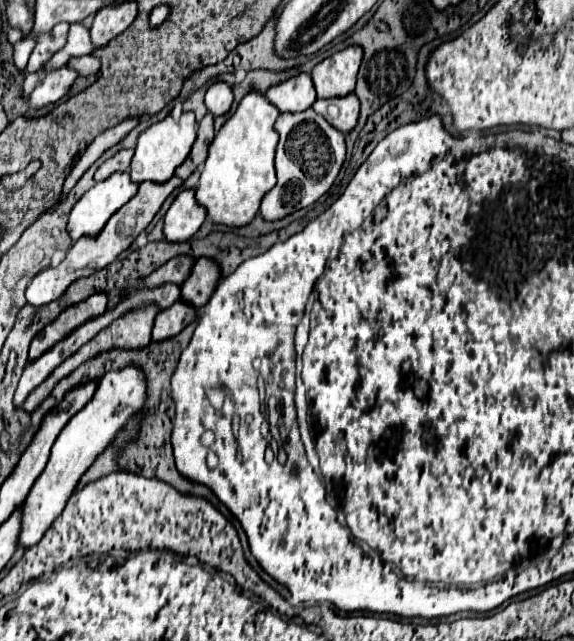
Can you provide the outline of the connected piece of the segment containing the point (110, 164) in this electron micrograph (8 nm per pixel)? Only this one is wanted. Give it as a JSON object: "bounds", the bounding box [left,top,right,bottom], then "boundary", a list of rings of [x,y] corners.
{"bounds":[95,150,133,182],"boundary":[[[121,150],[121,152],[117,152],[113,158],[105,160],[97,168],[95,182],[103,182],[103,180],[109,178],[109,174],[115,174],[115,172],[127,172],[129,164],[131,164],[131,158],[133,158],[133,150]]]}

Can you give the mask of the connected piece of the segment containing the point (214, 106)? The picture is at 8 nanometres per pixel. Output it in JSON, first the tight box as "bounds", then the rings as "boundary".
{"bounds":[205,82,233,116],"boundary":[[[217,82],[207,90],[205,104],[213,116],[223,116],[229,112],[229,108],[233,104],[233,90],[227,84]]]}

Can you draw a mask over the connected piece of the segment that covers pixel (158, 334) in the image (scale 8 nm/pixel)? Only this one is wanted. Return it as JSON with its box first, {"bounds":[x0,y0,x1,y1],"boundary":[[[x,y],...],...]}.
{"bounds":[151,300,197,342],"boundary":[[[177,300],[171,308],[163,310],[163,314],[157,314],[155,326],[153,326],[153,332],[151,332],[151,340],[163,342],[163,338],[173,338],[195,318],[197,318],[195,308]]]}

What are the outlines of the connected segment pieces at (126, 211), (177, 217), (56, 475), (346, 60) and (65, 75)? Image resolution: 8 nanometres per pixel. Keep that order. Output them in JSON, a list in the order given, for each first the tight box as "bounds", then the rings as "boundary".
[{"bounds":[25,176,183,308],"boundary":[[[173,176],[173,178],[171,178],[169,182],[165,182],[165,184],[143,182],[143,184],[139,186],[137,194],[123,206],[123,210],[119,210],[117,214],[111,216],[111,220],[107,222],[107,226],[103,228],[103,232],[101,232],[99,236],[95,236],[95,238],[89,238],[89,236],[87,236],[87,238],[79,238],[77,242],[73,242],[73,246],[69,248],[65,260],[63,260],[59,266],[55,266],[55,268],[51,266],[51,268],[39,272],[39,274],[31,280],[31,284],[27,286],[27,292],[25,292],[27,302],[29,302],[31,306],[35,306],[35,308],[45,306],[45,304],[49,304],[49,302],[53,302],[53,300],[57,300],[57,298],[61,298],[61,294],[65,294],[65,290],[67,290],[67,286],[71,286],[71,282],[75,282],[75,280],[79,280],[79,278],[87,278],[87,276],[91,276],[93,272],[103,270],[105,266],[109,266],[111,262],[115,262],[115,258],[117,258],[121,252],[125,252],[125,250],[133,244],[133,240],[151,224],[153,216],[159,212],[159,208],[161,208],[163,202],[167,200],[167,196],[169,196],[175,188],[179,188],[181,184],[183,184],[183,180],[177,178],[177,176]]]},{"bounds":[163,190,205,244],"boundary":[[[181,190],[163,218],[163,238],[171,244],[191,240],[205,222],[205,210],[197,204],[193,190]]]},{"bounds":[17,366,145,548],"boundary":[[[127,366],[117,372],[111,370],[103,376],[93,400],[79,414],[75,414],[57,436],[51,448],[49,462],[43,474],[39,474],[39,478],[35,480],[35,486],[31,488],[31,494],[23,504],[17,546],[31,548],[43,538],[53,520],[63,512],[67,498],[71,498],[71,494],[75,492],[75,486],[81,476],[95,462],[95,458],[113,442],[115,434],[127,424],[127,420],[143,408],[145,400],[145,376],[137,366]]]},{"bounds":[311,46,363,98],"boundary":[[[349,46],[317,64],[311,72],[317,98],[339,98],[351,94],[355,90],[361,58],[363,50],[359,46]]]},{"bounds":[29,66,79,110],"boundary":[[[63,66],[53,72],[47,72],[45,78],[41,80],[41,84],[37,84],[37,88],[31,92],[29,106],[33,110],[39,110],[39,108],[59,102],[71,90],[77,76],[79,74],[71,66]]]}]

